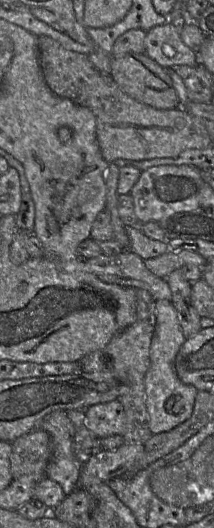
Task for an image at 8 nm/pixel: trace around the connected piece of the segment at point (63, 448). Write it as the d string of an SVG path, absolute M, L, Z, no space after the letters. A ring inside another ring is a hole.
M46 419L41 421L38 429L46 431L53 443L53 454L46 469L46 477L56 481L66 495L70 494L78 487L83 466L74 454L72 438L66 431L52 426Z

